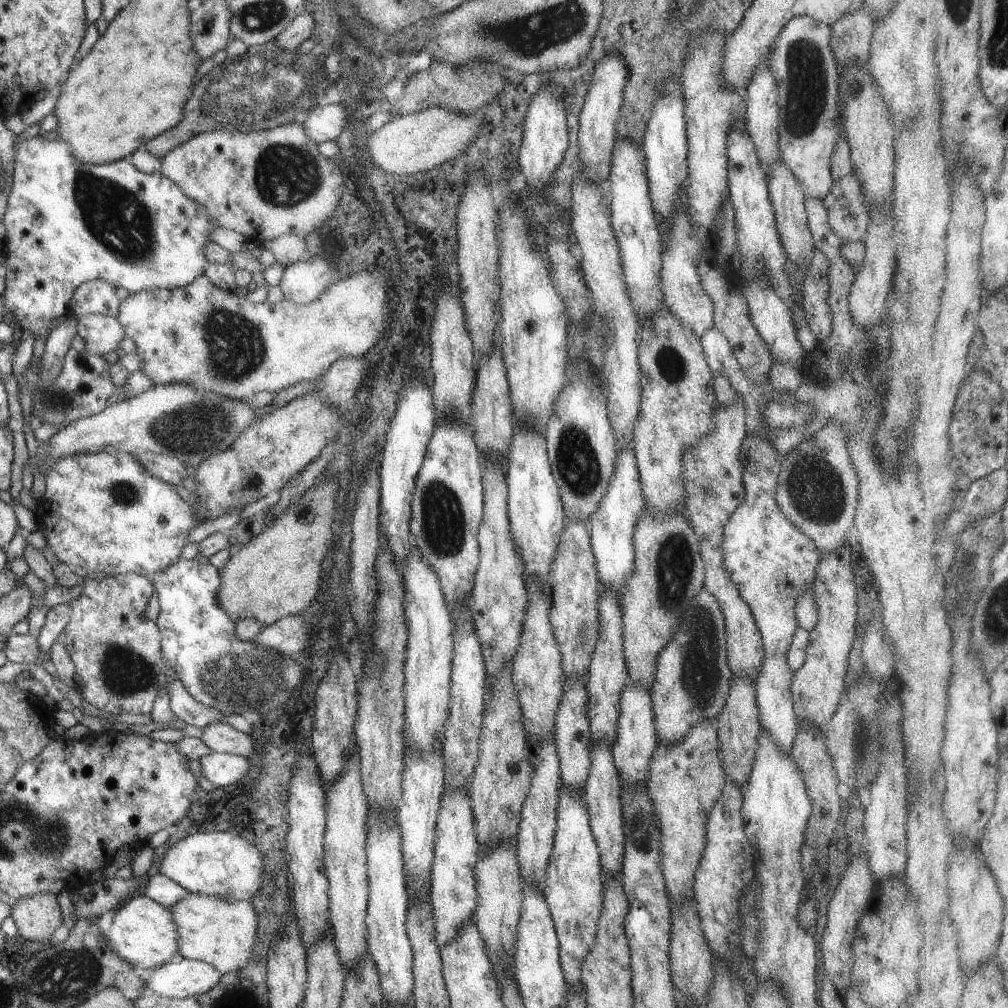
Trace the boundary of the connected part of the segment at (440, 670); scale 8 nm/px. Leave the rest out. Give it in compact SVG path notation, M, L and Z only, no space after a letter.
M413 546L404 560L402 572L402 587L404 588L404 619L406 620L407 642L405 643L405 658L403 661L404 683L403 693L403 726L402 738L419 751L433 749L432 741L439 733L443 738L442 730L448 719L450 666L452 659L452 622L448 615L438 578L433 569L421 558L420 551Z

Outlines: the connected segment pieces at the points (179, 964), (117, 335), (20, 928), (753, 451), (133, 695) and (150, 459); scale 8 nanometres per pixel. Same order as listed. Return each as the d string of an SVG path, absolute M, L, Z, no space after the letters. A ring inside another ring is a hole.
M177 956L155 969L146 970L141 980L148 992L182 999L213 990L221 975L206 962Z
M81 315L76 320L76 334L83 340L85 350L105 356L114 351L126 336L116 317Z
M35 893L10 907L17 935L25 940L41 942L49 939L62 924L61 911L55 895Z
M747 433L738 457L742 466L744 499L723 525L723 562L730 581L749 607L762 640L762 663L753 684L760 728L772 738L773 744L789 755L798 733L798 722L790 693L794 672L787 666L786 652L798 626L794 613L797 597L811 586L820 552L810 538L783 516L775 502L782 457L771 443Z
M118 574L101 580L86 580L83 594L71 600L70 619L61 632L61 644L79 675L81 685L77 692L86 702L112 714L149 714L157 690L166 687L167 680L177 679L174 670L166 663L160 649L160 634L156 621L143 617L143 610L154 588L148 577L136 574Z
M139 453L133 456L147 469L151 476L174 487L180 486L183 478L187 476L186 466L175 457L153 453Z

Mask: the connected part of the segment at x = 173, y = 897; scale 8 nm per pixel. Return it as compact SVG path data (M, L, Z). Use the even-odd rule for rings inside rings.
M150 871L139 888L139 894L149 897L166 909L185 898L189 892L159 872Z

